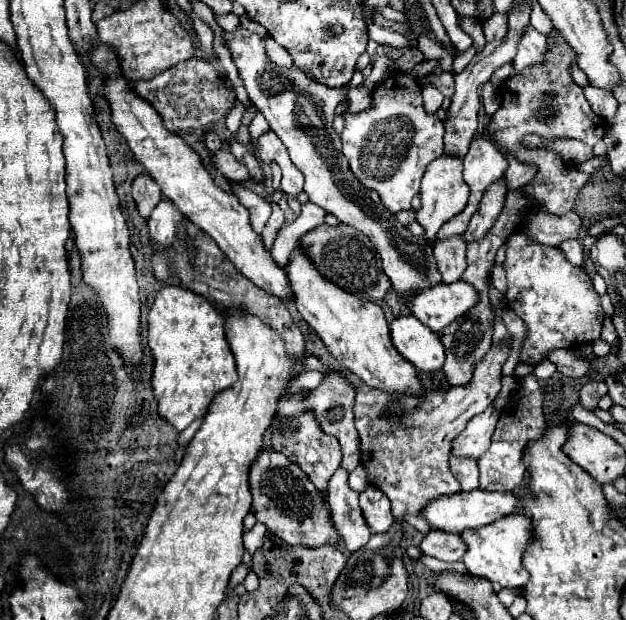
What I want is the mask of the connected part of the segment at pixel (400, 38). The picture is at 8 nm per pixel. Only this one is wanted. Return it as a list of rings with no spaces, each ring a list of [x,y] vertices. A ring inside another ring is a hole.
[[[374,22],[367,24],[368,37],[380,45],[388,45],[395,48],[411,48],[412,45],[404,35],[399,35],[398,32],[384,29]]]

